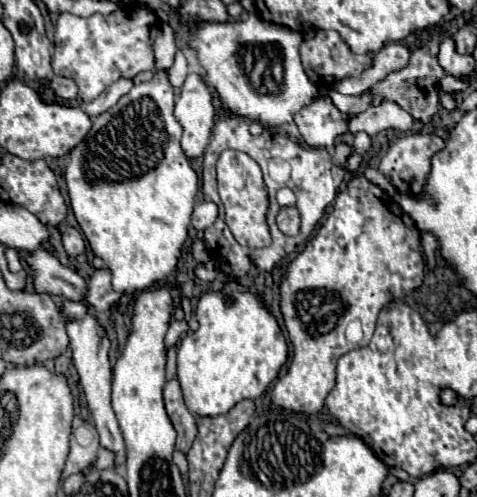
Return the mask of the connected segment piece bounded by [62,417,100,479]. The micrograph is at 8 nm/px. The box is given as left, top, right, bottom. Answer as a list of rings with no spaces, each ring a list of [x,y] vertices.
[[[80,417],[72,423],[72,437],[70,437],[70,453],[62,473],[62,479],[72,473],[86,473],[92,467],[92,461],[98,453],[98,431],[92,423],[82,421]]]

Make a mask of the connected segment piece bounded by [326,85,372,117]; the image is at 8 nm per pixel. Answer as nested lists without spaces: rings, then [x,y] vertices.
[[[328,85],[328,97],[332,99],[332,103],[346,115],[356,115],[356,113],[362,113],[370,107],[370,101],[372,101],[372,95],[370,93],[364,93],[360,97],[350,97],[350,95],[340,95],[332,89],[332,85]]]

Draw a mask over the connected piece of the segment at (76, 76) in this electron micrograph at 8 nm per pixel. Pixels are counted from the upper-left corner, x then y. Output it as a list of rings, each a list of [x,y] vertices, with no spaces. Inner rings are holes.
[[[124,5],[112,15],[94,13],[88,19],[62,13],[56,21],[52,67],[60,77],[68,77],[78,85],[78,97],[88,103],[96,99],[108,85],[126,77],[132,79],[140,71],[154,69],[154,37],[158,19],[142,5]]]

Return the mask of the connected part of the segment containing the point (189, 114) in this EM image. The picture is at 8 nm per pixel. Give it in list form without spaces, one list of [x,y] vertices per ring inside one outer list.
[[[192,73],[176,99],[174,115],[182,125],[182,149],[188,159],[202,157],[214,125],[212,95],[200,75]]]

